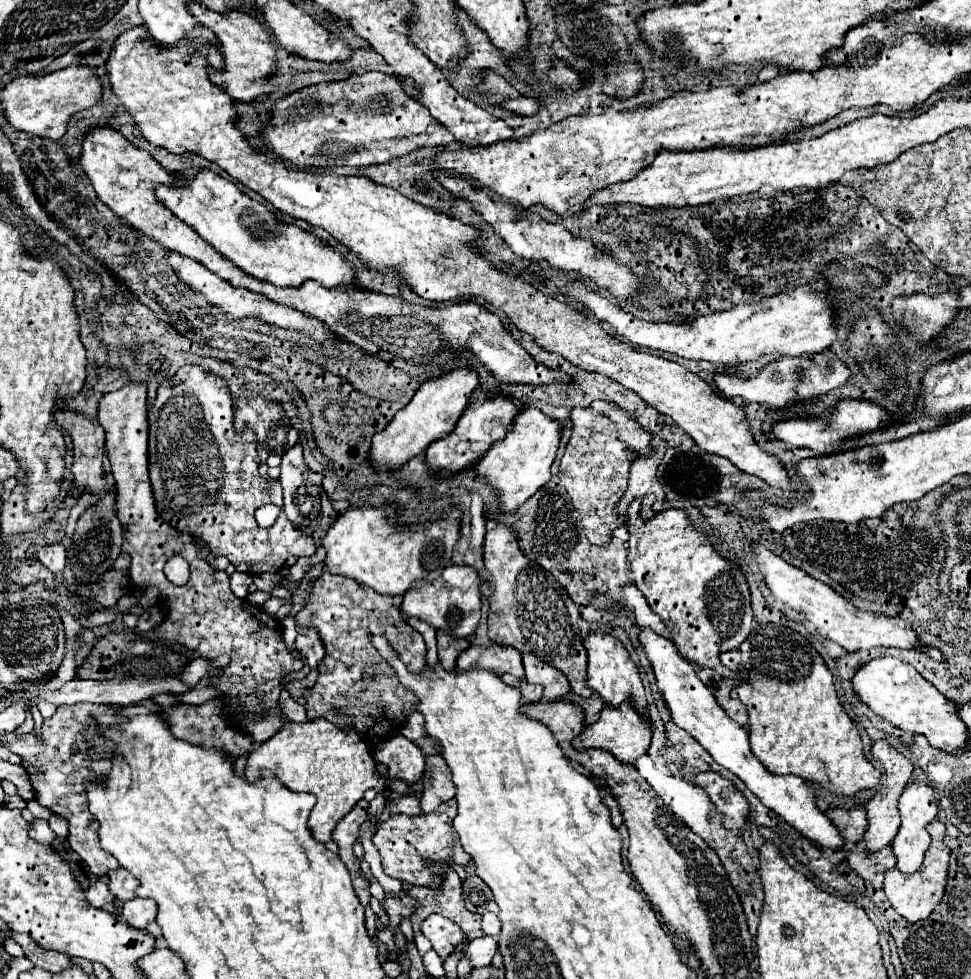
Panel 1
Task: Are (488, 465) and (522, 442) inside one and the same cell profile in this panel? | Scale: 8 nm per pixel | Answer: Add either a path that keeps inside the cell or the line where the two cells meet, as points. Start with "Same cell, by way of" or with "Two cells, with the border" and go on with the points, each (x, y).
Same cell, by way of (491, 458), (512, 445)

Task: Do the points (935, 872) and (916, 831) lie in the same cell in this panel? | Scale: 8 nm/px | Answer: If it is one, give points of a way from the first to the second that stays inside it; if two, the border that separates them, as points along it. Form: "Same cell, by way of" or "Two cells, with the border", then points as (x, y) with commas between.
Two cells, with the border (896, 866), (904, 875), (913, 875), (920, 869), (931, 843), (931, 837), (926, 827), (932, 821), (937, 820)

